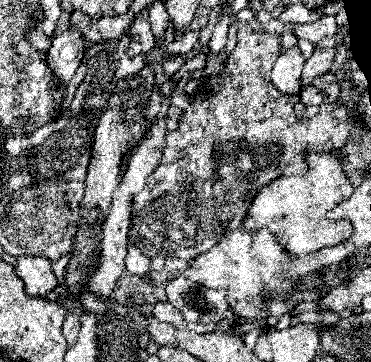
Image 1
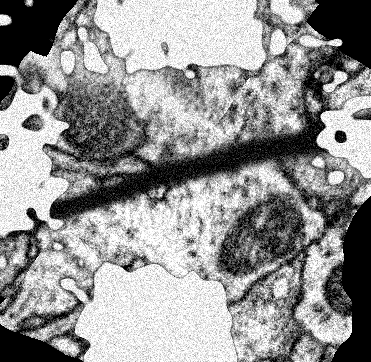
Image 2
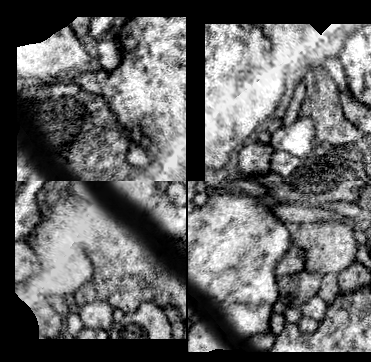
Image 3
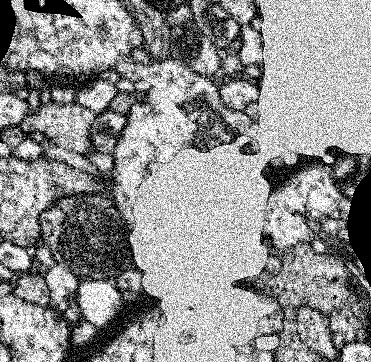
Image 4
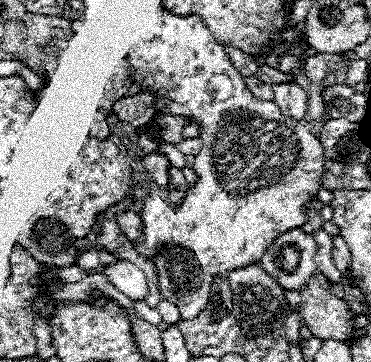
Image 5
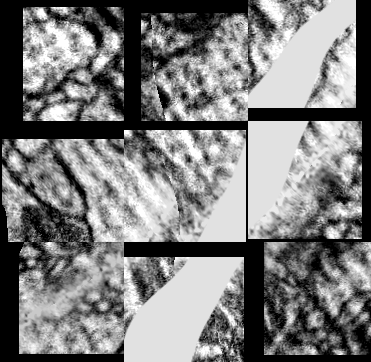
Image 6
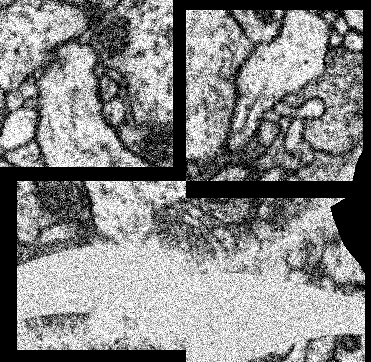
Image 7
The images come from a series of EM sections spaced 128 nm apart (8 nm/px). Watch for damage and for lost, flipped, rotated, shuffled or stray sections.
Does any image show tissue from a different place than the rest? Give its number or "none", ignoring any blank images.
1

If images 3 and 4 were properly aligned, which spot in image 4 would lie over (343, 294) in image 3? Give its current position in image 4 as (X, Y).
(73, 88)

